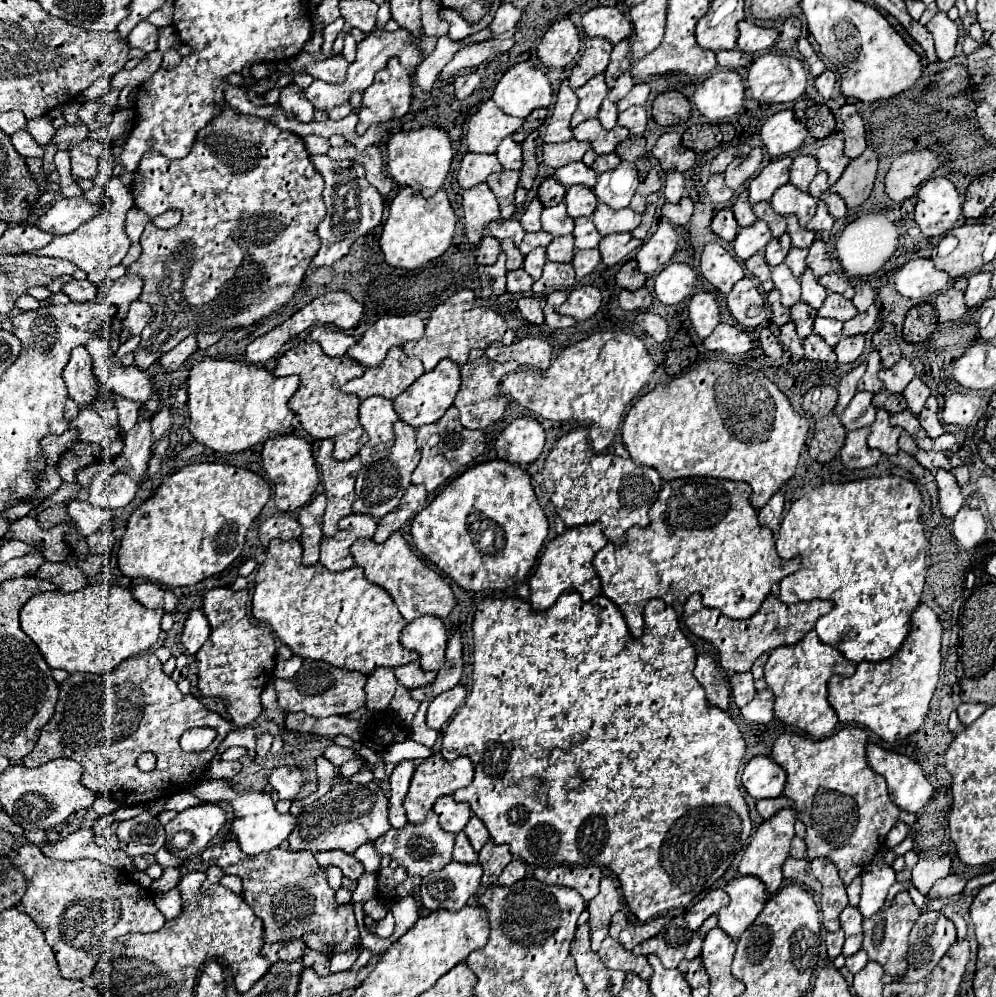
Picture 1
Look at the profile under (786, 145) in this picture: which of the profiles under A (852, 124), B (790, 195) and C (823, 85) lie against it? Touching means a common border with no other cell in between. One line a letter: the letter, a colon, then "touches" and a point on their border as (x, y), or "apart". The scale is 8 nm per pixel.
A: apart
B: apart
C: apart

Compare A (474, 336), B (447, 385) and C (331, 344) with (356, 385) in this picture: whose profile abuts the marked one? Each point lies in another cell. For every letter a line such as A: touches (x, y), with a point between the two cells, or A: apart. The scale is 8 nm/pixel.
A: touches (414, 356)
B: touches (410, 385)
C: apart

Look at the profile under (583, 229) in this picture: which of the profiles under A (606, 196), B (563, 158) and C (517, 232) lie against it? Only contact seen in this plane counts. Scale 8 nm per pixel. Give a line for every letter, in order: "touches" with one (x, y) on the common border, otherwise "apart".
A: apart
B: apart
C: apart

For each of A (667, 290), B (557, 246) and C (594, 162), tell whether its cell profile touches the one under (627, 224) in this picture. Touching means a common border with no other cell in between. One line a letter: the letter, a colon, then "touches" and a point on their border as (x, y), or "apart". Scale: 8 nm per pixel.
A: apart
B: apart
C: apart

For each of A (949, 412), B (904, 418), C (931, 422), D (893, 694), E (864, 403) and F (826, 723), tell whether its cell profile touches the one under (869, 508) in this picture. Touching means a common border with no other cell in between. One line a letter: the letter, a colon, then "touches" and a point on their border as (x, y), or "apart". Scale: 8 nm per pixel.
A: apart
B: apart
C: apart
D: touches (899, 646)
E: apart
F: touches (834, 647)

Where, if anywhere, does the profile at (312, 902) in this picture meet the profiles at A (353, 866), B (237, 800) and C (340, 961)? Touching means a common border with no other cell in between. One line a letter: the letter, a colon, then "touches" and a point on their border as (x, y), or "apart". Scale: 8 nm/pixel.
A: touches (317, 862)
B: touches (255, 854)
C: touches (344, 951)

